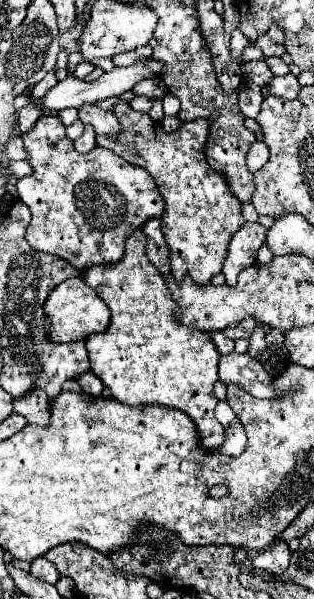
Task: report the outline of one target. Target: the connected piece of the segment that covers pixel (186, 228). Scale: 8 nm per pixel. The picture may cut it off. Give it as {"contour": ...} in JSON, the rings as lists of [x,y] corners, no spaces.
{"contour":[[[119,101],[113,107],[113,113],[121,123],[119,137],[113,141],[107,135],[99,135],[97,145],[115,151],[133,165],[143,165],[151,173],[165,199],[161,225],[171,249],[173,277],[183,279],[189,275],[199,285],[209,283],[213,275],[221,273],[229,241],[241,229],[245,219],[239,199],[235,199],[227,187],[227,179],[213,171],[205,159],[207,121],[195,119],[181,123],[179,131],[167,133],[159,121],[149,119],[149,113],[137,113],[125,101]]]}

